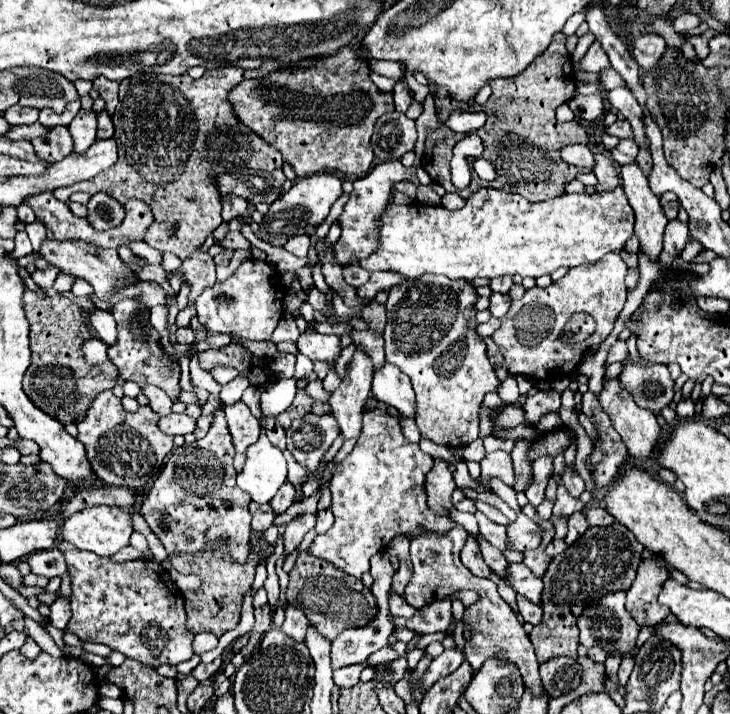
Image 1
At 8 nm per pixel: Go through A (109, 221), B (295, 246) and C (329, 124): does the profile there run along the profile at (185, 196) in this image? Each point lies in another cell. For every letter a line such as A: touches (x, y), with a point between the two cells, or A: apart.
A: touches (110, 196)
B: apart
C: touches (262, 77)

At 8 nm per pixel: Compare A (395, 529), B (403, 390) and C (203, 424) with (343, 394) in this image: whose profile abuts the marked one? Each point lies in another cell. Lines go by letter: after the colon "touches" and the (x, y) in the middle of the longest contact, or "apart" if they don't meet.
A: touches (361, 424)
B: touches (370, 383)
C: apart

